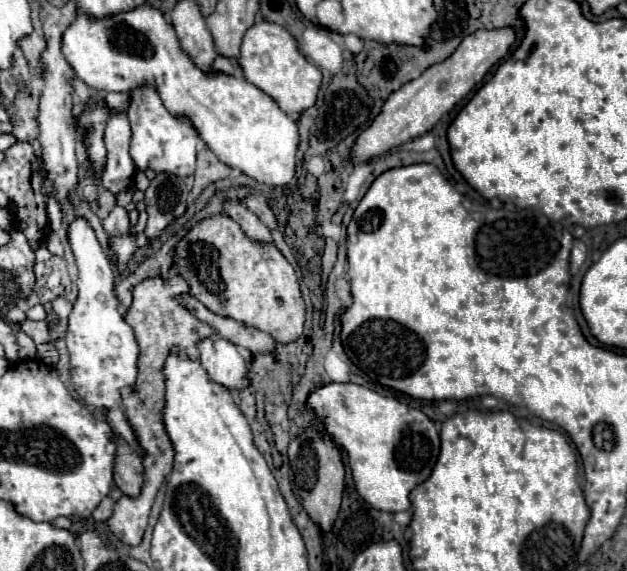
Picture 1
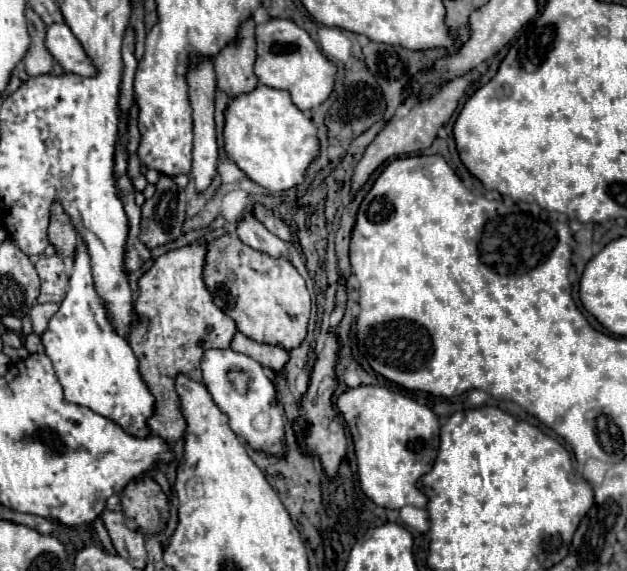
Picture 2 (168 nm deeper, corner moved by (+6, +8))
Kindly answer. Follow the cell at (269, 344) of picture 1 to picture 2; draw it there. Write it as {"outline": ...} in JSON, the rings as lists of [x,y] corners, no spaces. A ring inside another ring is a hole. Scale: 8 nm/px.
{"outline":[[[241,332],[235,334],[235,338],[231,342],[231,348],[235,352],[247,354],[249,358],[257,360],[259,364],[263,364],[265,368],[269,368],[273,372],[281,372],[283,366],[289,362],[289,352],[287,350],[283,350],[279,346],[269,346],[269,344],[261,344],[261,342],[249,340]]]}

